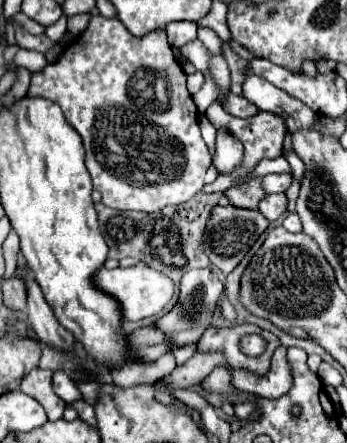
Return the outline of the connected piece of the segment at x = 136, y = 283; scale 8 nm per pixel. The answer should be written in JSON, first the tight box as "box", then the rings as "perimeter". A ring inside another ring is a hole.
{"box":[94,262,174,320],"perimeter":[[[138,262],[136,266],[130,266],[130,268],[114,268],[114,270],[108,270],[108,268],[100,268],[94,276],[94,282],[96,286],[114,296],[120,304],[120,312],[122,312],[122,320],[142,320],[142,318],[148,318],[148,316],[156,316],[162,312],[162,308],[168,304],[168,300],[172,298],[174,294],[174,284],[168,276],[160,274],[158,270],[152,270],[148,268],[146,264]]]}

